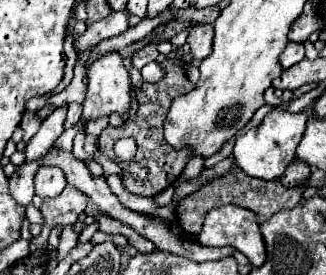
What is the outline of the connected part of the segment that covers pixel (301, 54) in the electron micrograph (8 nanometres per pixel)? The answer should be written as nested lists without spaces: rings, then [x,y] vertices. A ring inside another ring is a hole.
[[[289,42],[289,46],[285,48],[285,52],[281,54],[281,66],[283,68],[291,68],[293,64],[301,62],[305,58],[305,48],[301,42]]]

